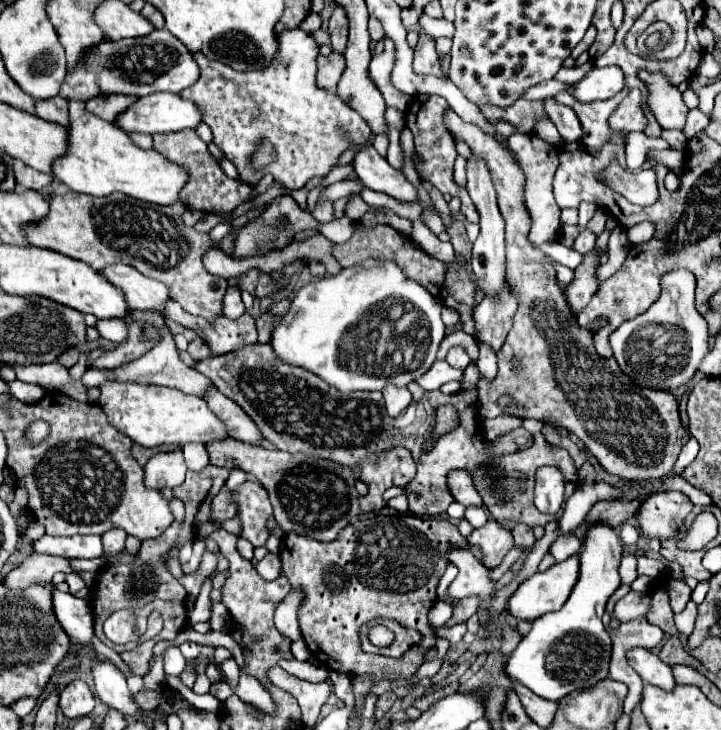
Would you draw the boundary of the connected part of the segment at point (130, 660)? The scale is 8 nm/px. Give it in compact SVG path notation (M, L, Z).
M150 639L150 641L144 641L144 643L140 643L138 647L122 653L122 659L126 661L126 665L132 667L132 671L134 671L136 675L146 675L146 671L148 671L148 661L150 661L150 657L152 657L152 647L154 647L154 645L156 645L156 639Z

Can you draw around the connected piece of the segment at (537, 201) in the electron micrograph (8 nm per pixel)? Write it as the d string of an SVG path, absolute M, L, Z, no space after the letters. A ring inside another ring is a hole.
M514 133L508 139L508 145L510 145L510 149L514 149L518 153L520 167L522 167L524 177L526 177L524 195L526 195L528 211L532 215L532 231L530 231L528 237L536 245L556 241L558 239L558 229L560 229L560 207L556 205L554 195L552 195L552 179L554 179L554 173L558 169L558 149L552 147L550 143L538 139L538 137L520 135L520 133Z

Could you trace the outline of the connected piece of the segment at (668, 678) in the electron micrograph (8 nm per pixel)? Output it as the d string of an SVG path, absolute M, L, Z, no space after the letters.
M632 649L628 651L628 663L634 667L634 671L642 677L644 683L656 685L664 691L672 691L676 687L672 669L660 661L658 655L654 655L648 649Z

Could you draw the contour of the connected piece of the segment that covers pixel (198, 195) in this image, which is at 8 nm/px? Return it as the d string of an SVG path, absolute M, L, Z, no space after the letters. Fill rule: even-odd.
M188 129L188 131L176 131L176 133L156 133L156 135L152 135L152 139L154 139L152 147L158 153L164 153L164 157L168 157L170 161L176 161L180 165L188 165L190 179L188 179L188 185L184 189L184 205L186 207L200 209L200 211L206 211L206 213L230 213L238 205L244 203L248 195L252 195L252 193L264 193L273 184L274 178L269 173L264 175L256 187L226 177L224 171L220 169L218 159L214 159L210 155L206 143L192 129Z

